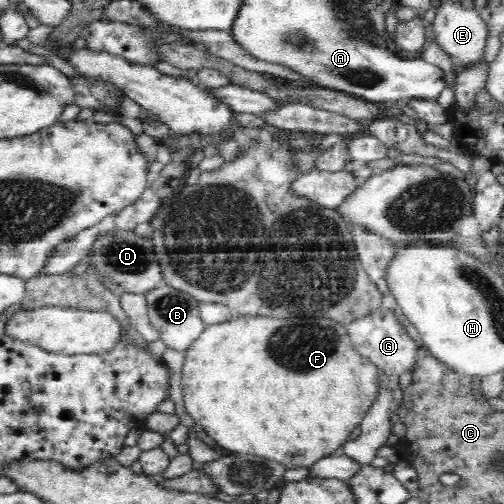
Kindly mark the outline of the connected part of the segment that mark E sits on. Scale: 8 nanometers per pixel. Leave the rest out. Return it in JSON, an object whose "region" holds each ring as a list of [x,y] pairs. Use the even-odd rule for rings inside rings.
{"region":[[[442,4],[433,21],[433,36],[436,44],[453,59],[453,64],[469,68],[482,62],[484,46],[486,46],[487,23],[482,21],[480,13],[474,10],[464,10],[460,4]]]}

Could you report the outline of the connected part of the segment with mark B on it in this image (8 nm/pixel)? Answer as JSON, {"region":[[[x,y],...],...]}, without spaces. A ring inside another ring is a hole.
{"region":[[[161,283],[158,288],[144,293],[152,326],[160,333],[160,339],[168,349],[186,353],[207,327],[198,312],[199,300],[185,292]]]}

